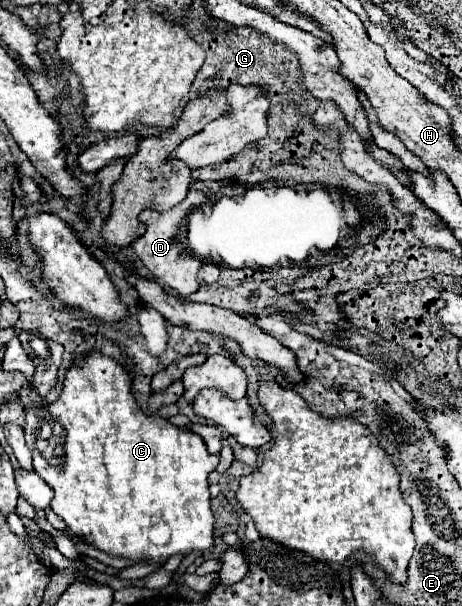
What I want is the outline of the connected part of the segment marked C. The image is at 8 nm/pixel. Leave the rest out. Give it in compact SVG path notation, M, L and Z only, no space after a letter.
M92 350L86 356L74 356L72 366L66 372L66 380L64 380L64 390L60 394L60 398L52 404L38 404L28 408L26 414L26 424L24 424L24 436L26 436L26 444L34 456L34 470L38 472L38 476L42 476L42 480L46 480L52 488L54 488L54 498L52 498L52 510L64 518L64 522L70 526L70 530L74 534L82 534L84 542L112 554L112 556L126 556L132 562L166 562L170 556L174 554L188 554L192 550L210 550L214 546L214 514L210 510L210 490L208 490L208 474L212 470L216 470L220 458L210 454L206 450L204 440L190 432L188 428L178 428L174 426L168 418L158 416L158 414L148 414L144 412L134 394L132 394L132 376L128 374L126 366L122 366L120 362L116 362L110 356L104 356L100 350Z

